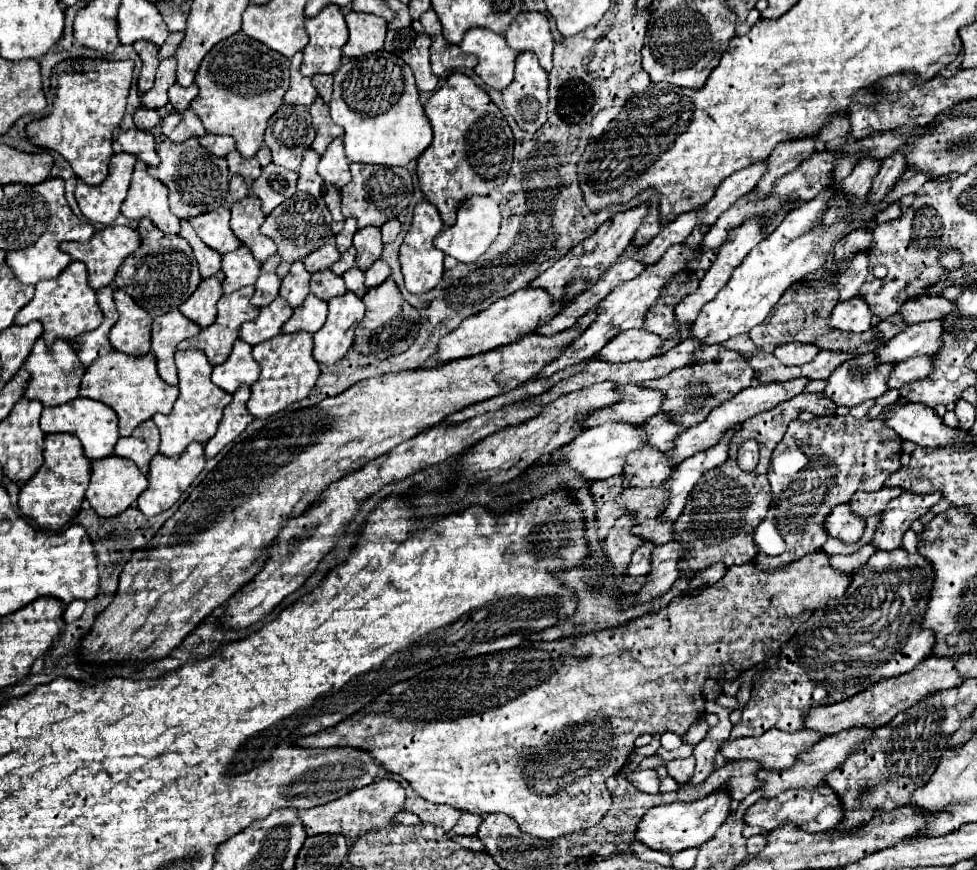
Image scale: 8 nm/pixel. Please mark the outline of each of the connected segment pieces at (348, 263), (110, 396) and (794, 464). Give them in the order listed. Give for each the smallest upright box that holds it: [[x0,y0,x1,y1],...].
[[330,247,356,276],[80,350,178,436],[754,414,902,568]]

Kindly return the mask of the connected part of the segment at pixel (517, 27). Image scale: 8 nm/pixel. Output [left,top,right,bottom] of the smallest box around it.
[504,12,552,72]

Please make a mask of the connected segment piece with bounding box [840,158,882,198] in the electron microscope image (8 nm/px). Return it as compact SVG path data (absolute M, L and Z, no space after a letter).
M862 158L854 166L852 174L842 182L840 190L848 190L848 194L860 194L860 198L864 198L864 194L870 192L872 180L878 174L880 164L882 164L882 160L878 160L878 158Z

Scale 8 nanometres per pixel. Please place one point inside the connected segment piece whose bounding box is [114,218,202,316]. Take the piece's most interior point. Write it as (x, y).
(163, 273)

